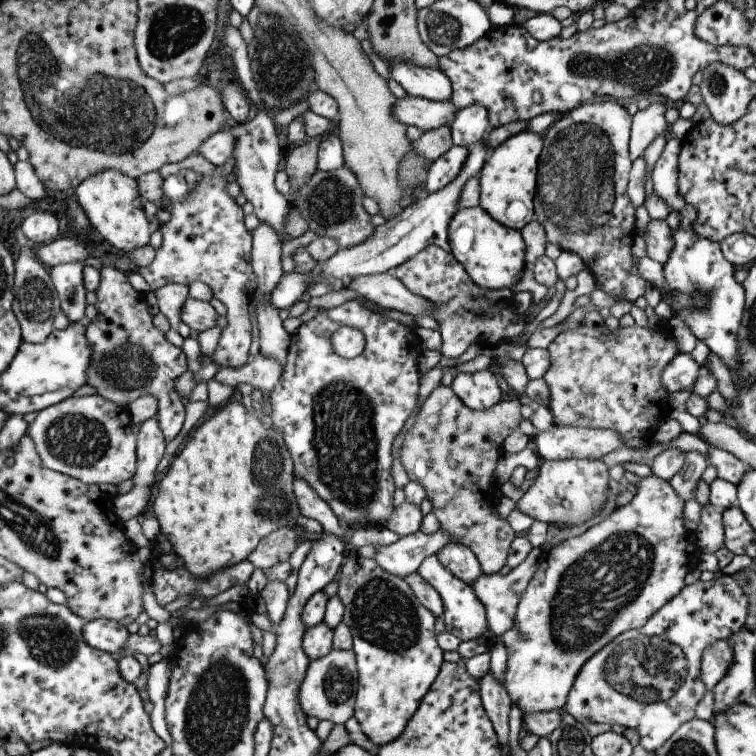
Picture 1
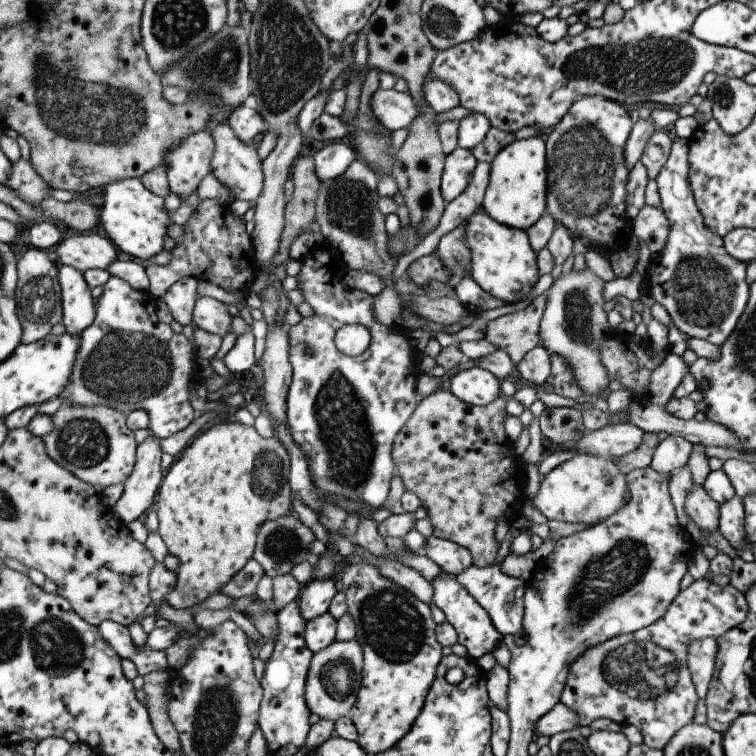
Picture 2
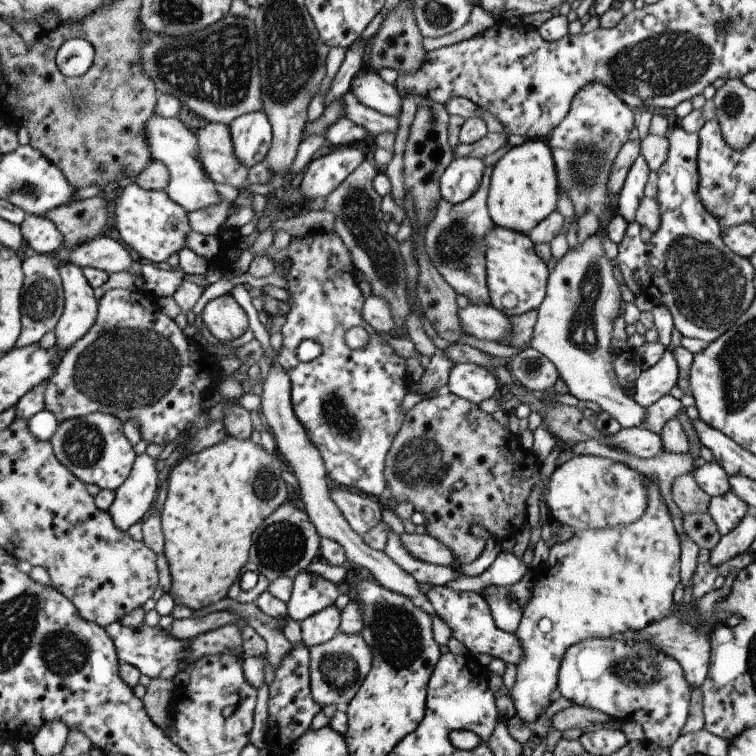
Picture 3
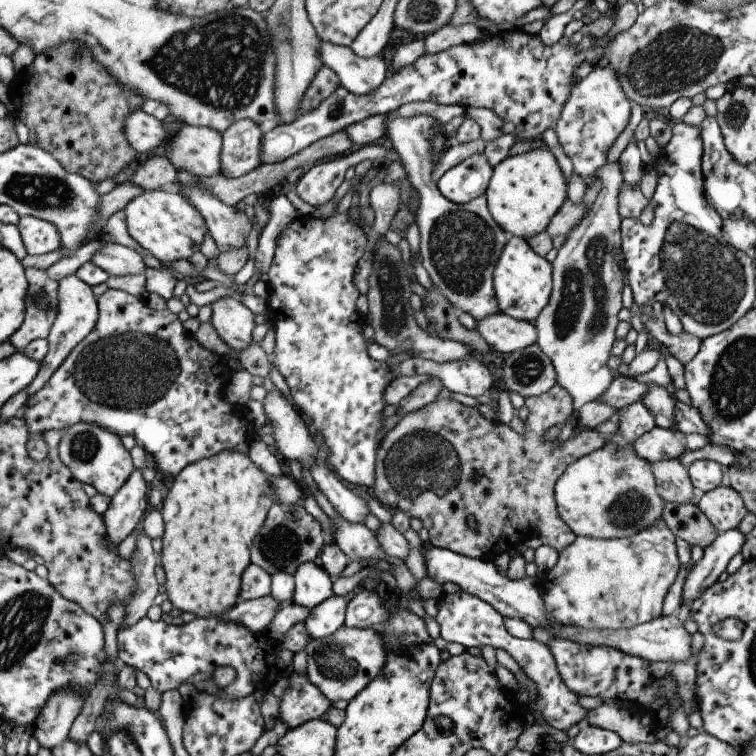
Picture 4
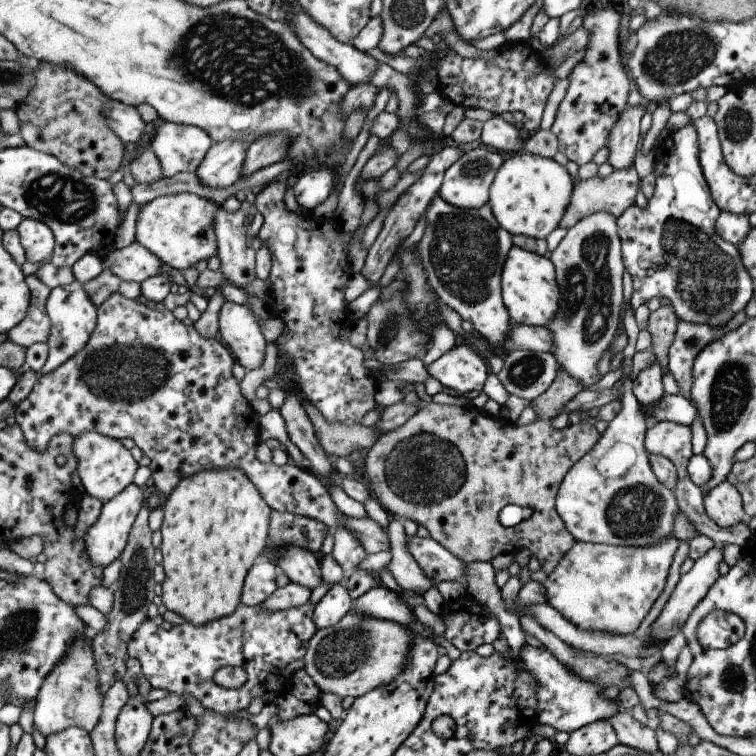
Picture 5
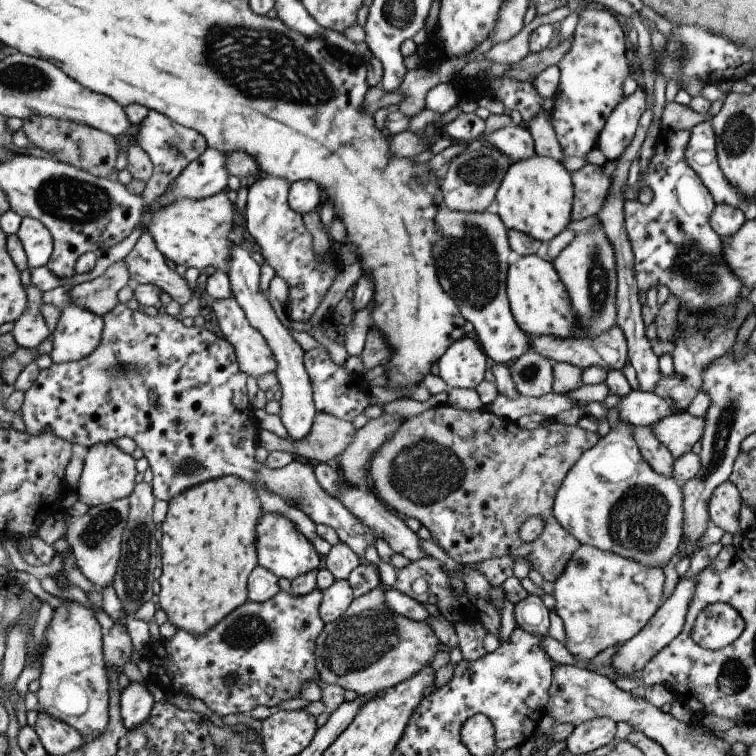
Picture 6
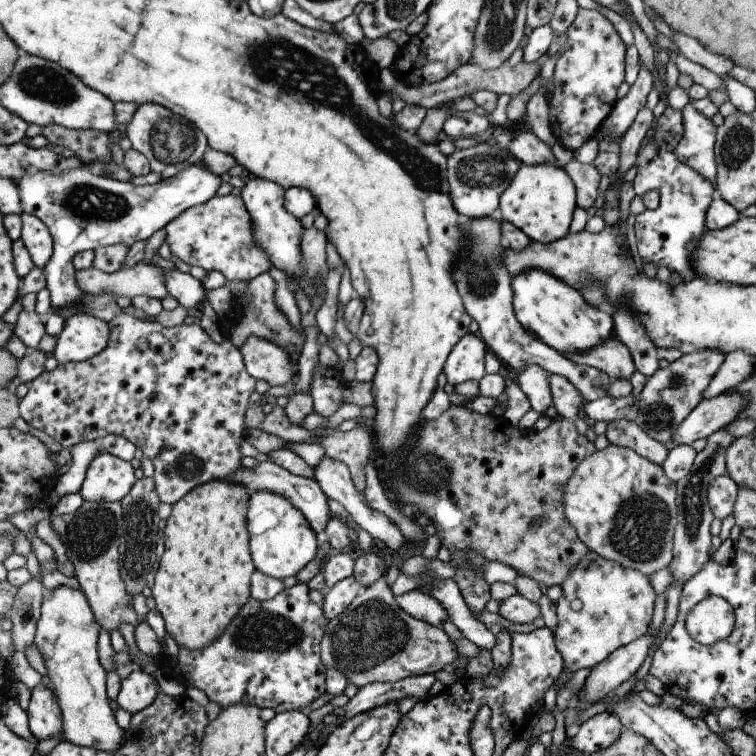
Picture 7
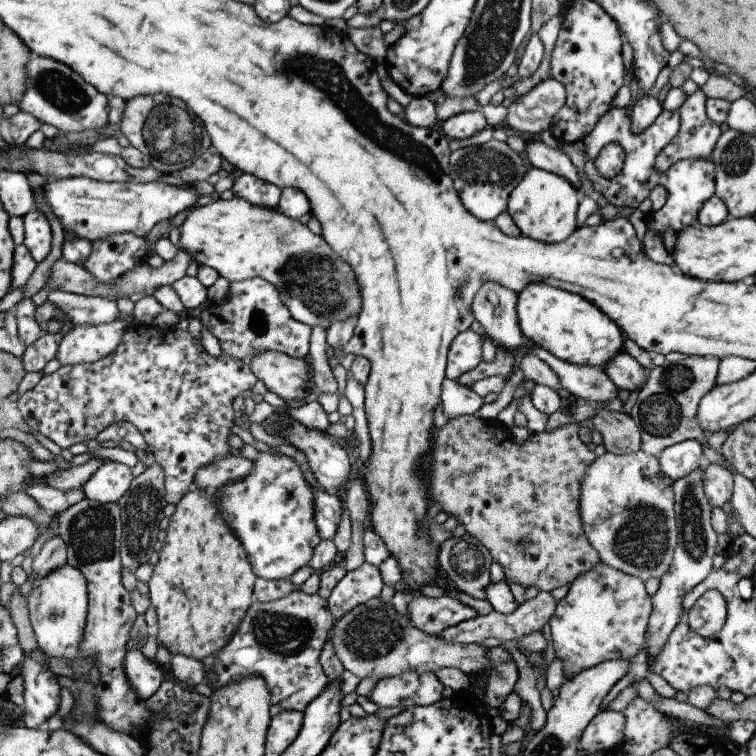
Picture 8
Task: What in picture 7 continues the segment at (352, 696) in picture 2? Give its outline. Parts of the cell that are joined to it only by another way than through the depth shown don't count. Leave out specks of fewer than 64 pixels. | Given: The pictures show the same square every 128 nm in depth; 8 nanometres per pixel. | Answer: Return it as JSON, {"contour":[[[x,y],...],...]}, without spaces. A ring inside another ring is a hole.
{"contour":[[[385,577],[363,589],[345,612],[329,620],[320,648],[324,667],[338,670],[340,674],[344,674],[346,680],[351,681],[349,684],[354,684],[359,689],[376,682],[394,683],[414,675],[434,675],[446,664],[456,665],[463,661],[463,657],[456,649],[456,644],[450,640],[442,628],[417,620],[400,609],[391,588],[385,582]]]}

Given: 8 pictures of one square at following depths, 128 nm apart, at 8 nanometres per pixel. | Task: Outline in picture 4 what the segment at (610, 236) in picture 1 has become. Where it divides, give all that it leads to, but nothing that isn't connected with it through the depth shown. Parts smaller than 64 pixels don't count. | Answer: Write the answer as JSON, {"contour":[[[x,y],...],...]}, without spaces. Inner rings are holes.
{"contour":[[[608,64],[592,66],[587,76],[574,82],[553,129],[564,154],[572,161],[573,171],[584,179],[587,188],[598,178],[596,170],[606,163],[608,149],[626,128],[631,107],[617,72]]]}

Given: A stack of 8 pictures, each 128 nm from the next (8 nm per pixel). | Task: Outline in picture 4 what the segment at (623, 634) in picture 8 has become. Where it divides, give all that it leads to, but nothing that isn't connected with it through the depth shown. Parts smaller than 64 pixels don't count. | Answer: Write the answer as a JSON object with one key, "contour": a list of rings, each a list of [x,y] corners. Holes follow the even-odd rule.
{"contour":[[[660,519],[650,528],[631,537],[600,539],[577,536],[559,552],[556,565],[540,574],[540,594],[545,602],[547,619],[557,626],[585,629],[629,629],[662,616],[664,597],[676,580],[681,567],[676,553],[675,534]]]}

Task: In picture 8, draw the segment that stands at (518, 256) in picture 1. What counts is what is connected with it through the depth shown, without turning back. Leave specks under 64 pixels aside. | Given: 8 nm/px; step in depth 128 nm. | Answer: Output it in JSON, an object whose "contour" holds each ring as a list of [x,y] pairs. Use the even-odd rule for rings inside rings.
{"contour":[[[532,282],[518,292],[516,310],[522,333],[537,346],[570,364],[603,370],[618,352],[624,351],[623,330],[580,294],[544,282]]]}

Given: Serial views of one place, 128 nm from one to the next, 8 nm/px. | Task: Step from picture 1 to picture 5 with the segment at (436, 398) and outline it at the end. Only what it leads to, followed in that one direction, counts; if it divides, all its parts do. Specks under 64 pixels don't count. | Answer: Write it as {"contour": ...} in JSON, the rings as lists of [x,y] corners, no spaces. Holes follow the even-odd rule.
{"contour":[[[560,367],[548,391],[528,403],[538,418],[523,427],[511,418],[488,415],[470,404],[424,403],[403,426],[378,436],[377,442],[366,451],[363,475],[370,483],[370,494],[388,513],[428,529],[433,540],[468,564],[491,562],[500,554],[516,554],[528,548],[533,559],[540,561],[541,569],[550,575],[575,542],[555,510],[560,484],[568,470],[596,445],[601,436],[592,424],[569,424],[563,430],[551,426],[552,419],[563,413],[564,406],[582,390],[582,384]],[[509,504],[532,509],[532,516],[515,527],[505,528],[500,524],[499,514]]]}

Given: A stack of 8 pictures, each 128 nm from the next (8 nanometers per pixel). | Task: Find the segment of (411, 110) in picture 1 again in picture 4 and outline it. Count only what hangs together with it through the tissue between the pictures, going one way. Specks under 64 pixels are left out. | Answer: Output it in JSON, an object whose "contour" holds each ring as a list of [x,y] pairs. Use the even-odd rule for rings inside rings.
{"contour":[[[320,41],[319,59],[324,65],[336,72],[342,87],[357,95],[369,95],[386,80],[390,73],[384,61],[378,56],[361,57],[355,55],[350,47],[328,41]]]}

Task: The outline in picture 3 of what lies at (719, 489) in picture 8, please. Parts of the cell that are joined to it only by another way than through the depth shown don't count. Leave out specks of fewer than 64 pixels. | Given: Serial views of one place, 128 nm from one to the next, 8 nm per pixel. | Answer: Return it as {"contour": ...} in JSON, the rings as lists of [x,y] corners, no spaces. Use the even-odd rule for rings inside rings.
{"contour":[[[728,491],[720,496],[710,497],[707,513],[714,519],[720,534],[727,535],[739,525],[750,506],[735,492]]]}

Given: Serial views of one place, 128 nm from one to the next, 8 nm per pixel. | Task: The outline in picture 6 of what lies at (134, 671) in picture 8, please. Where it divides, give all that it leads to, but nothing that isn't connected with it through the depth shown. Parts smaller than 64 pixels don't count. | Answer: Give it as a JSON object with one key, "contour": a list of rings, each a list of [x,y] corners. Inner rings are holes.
{"contour":[[[146,681],[140,684],[131,682],[121,690],[119,698],[120,716],[125,732],[142,726],[152,712],[155,700],[146,685]]]}

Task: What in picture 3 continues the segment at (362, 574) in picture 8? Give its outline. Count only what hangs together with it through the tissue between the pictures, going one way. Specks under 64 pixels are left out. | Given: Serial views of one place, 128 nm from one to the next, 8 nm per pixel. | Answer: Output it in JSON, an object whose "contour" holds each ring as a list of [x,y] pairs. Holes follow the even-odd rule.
{"contour":[[[336,605],[327,606],[299,622],[305,646],[311,647],[328,642],[339,632],[340,623],[341,610]]]}

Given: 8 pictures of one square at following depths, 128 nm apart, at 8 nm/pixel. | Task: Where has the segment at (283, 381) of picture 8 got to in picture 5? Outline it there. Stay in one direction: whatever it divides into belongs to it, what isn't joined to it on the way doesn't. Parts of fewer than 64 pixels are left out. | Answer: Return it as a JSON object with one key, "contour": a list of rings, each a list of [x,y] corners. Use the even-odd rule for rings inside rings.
{"contour":[[[226,301],[220,310],[218,339],[246,372],[262,367],[267,342],[261,327],[245,305]]]}

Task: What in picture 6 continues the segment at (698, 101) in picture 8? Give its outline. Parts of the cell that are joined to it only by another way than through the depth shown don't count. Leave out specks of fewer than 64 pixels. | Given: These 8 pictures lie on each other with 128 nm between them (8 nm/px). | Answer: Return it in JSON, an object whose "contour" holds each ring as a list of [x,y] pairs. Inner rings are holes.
{"contour":[[[704,121],[690,130],[686,160],[712,194],[715,204],[730,204],[734,208],[745,209],[748,198],[738,188],[732,188],[732,184],[728,184],[718,163],[716,148],[712,122]]]}

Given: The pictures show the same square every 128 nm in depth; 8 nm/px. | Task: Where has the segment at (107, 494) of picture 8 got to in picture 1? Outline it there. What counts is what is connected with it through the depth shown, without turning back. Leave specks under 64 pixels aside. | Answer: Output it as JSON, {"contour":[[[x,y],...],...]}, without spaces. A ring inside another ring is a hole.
{"contour":[[[87,395],[81,398],[68,397],[58,404],[42,409],[33,423],[27,428],[46,468],[67,474],[87,485],[116,484],[132,480],[137,469],[137,436],[132,432],[134,423],[131,412],[100,395]]]}

